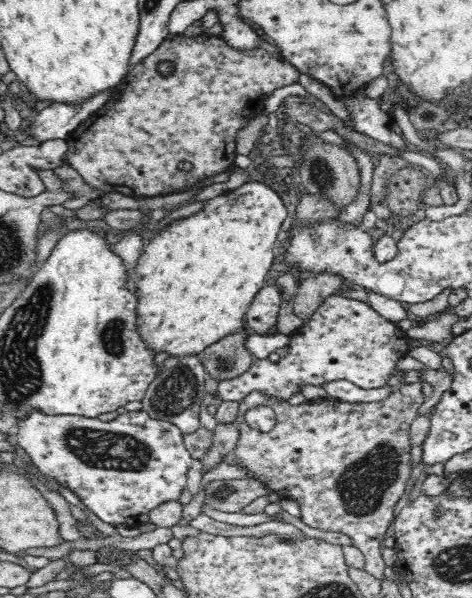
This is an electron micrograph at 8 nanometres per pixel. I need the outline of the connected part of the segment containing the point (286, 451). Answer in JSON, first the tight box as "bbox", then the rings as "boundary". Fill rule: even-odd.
{"bbox":[234,383,424,581],"boundary":[[[421,383],[405,384],[399,391],[387,395],[387,399],[371,403],[345,403],[327,397],[320,403],[291,405],[288,399],[276,399],[264,395],[263,391],[251,391],[243,399],[236,417],[240,439],[234,453],[239,459],[239,467],[255,472],[259,480],[281,498],[297,501],[301,508],[300,519],[307,526],[347,534],[353,540],[353,546],[359,548],[364,555],[364,570],[375,579],[383,581],[387,578],[383,574],[386,566],[379,549],[383,546],[381,542],[393,519],[393,507],[403,495],[405,483],[412,472],[408,432],[424,401]],[[257,407],[269,407],[275,413],[275,426],[271,431],[257,430],[246,422],[246,414]]]}

